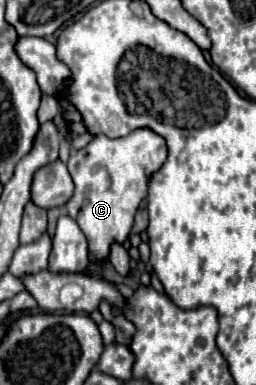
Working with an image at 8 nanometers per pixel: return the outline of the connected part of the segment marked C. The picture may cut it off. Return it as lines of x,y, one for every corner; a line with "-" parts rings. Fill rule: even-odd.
146,128
116,140
108,140
108,136
100,134
82,150
70,152
66,166
74,180
74,194
62,208
84,232
92,264
104,264
110,256
110,246
124,244
128,240
138,204
146,198
148,176
156,172
164,160
164,138

